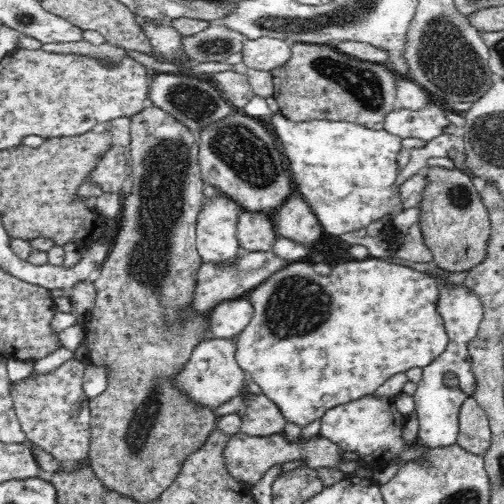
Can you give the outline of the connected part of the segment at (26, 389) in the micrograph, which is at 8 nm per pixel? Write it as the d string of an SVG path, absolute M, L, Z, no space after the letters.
M77 359L68 360L48 374L29 376L11 382L10 393L27 441L39 446L58 462L58 472L76 473L90 468L90 397L83 387L85 363Z

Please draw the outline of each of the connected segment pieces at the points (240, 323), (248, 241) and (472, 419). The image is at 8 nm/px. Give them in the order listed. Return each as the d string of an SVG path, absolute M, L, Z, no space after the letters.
M248 296L224 302L209 314L208 336L210 338L235 339L253 317Z
M242 210L237 216L237 242L243 252L268 252L278 234L270 212Z
M469 396L461 406L457 444L466 452L483 455L491 443L491 428L484 409Z

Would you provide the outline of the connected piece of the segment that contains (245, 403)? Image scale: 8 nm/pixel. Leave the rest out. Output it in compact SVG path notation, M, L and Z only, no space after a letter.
M243 390L212 412L216 417L237 414L242 419L240 431L250 436L281 434L285 424L280 409L264 393Z

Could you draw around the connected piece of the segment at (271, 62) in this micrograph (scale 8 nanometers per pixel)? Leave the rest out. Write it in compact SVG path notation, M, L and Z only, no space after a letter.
M260 37L246 39L242 52L242 65L246 69L274 71L284 67L291 60L291 45L285 40Z

